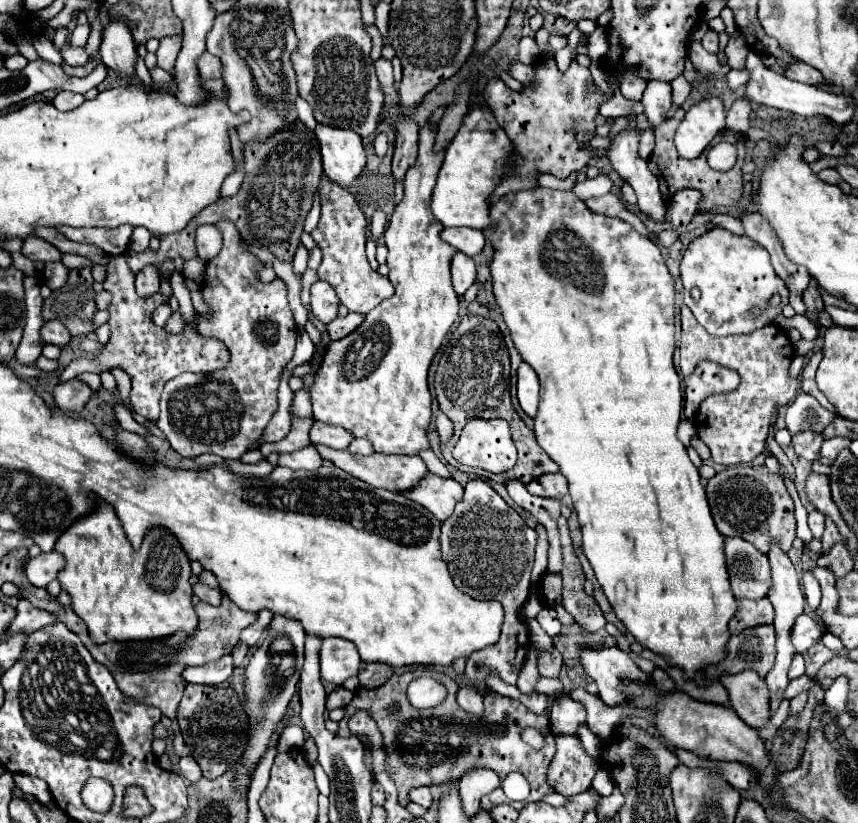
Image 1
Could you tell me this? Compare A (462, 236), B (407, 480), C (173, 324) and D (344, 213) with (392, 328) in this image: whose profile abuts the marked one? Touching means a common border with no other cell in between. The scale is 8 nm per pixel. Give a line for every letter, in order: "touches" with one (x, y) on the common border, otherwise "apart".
A: touches (447, 241)
B: touches (395, 454)
C: apart
D: touches (384, 299)

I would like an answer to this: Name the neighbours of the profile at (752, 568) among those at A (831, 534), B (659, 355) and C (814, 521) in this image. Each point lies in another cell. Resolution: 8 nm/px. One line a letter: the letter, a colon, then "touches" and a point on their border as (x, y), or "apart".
A: apart
B: touches (728, 571)
C: apart

